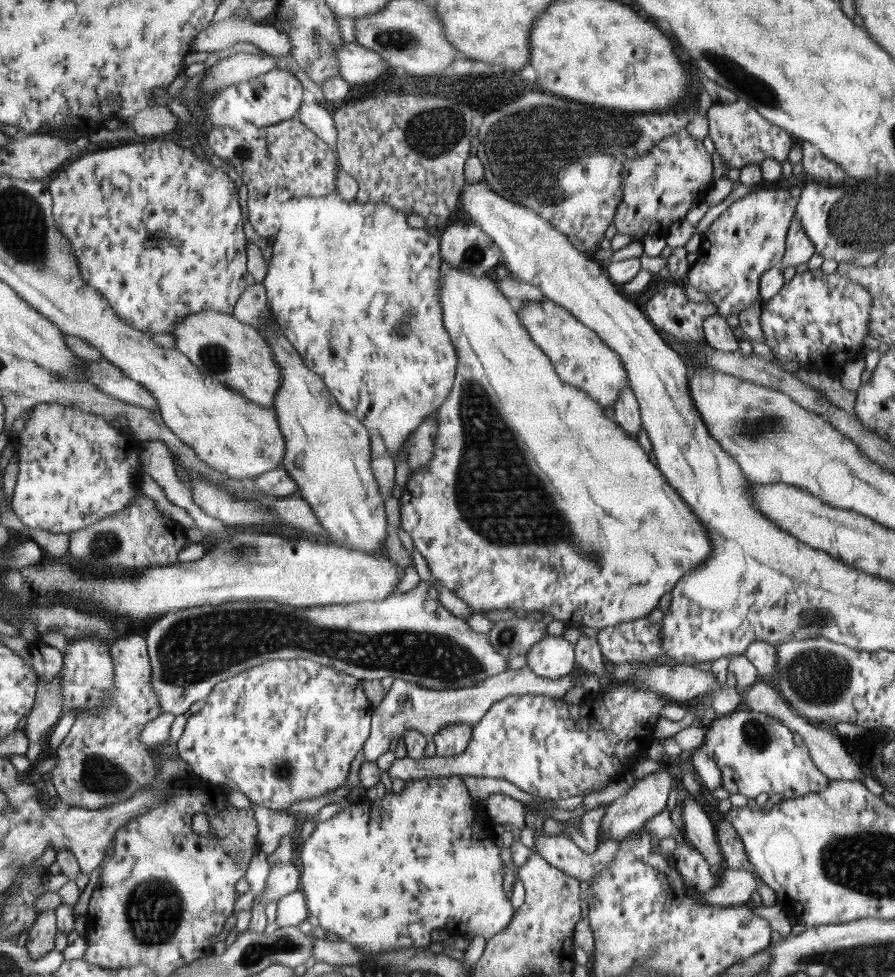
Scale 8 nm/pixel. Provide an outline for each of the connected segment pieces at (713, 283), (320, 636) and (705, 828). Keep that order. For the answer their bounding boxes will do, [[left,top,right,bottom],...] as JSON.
[[688,190,797,316],[146,582,508,717],[682,795,722,869]]

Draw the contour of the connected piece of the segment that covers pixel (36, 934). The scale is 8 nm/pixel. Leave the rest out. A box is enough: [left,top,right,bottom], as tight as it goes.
[25,909,57,959]

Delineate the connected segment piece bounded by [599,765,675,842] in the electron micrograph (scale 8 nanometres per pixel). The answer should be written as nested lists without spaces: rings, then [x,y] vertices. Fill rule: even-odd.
[[[664,765],[661,770],[636,780],[626,795],[618,797],[607,805],[607,811],[599,828],[599,842],[604,839],[622,840],[636,830],[642,829],[645,822],[666,809],[666,800],[674,786],[675,776],[669,772],[669,767]]]

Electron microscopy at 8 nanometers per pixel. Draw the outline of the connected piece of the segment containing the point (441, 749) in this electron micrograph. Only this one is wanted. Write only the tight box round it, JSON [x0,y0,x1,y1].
[433,723,473,757]

